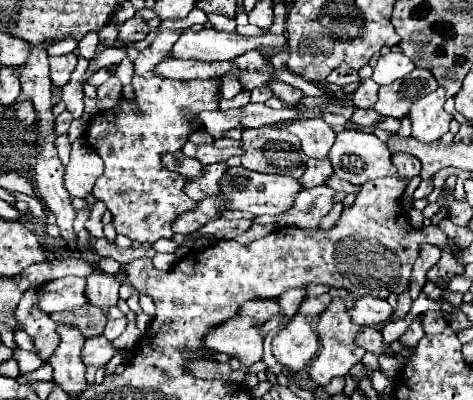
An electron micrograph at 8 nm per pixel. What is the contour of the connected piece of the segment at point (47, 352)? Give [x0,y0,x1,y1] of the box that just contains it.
[16,289,60,363]

